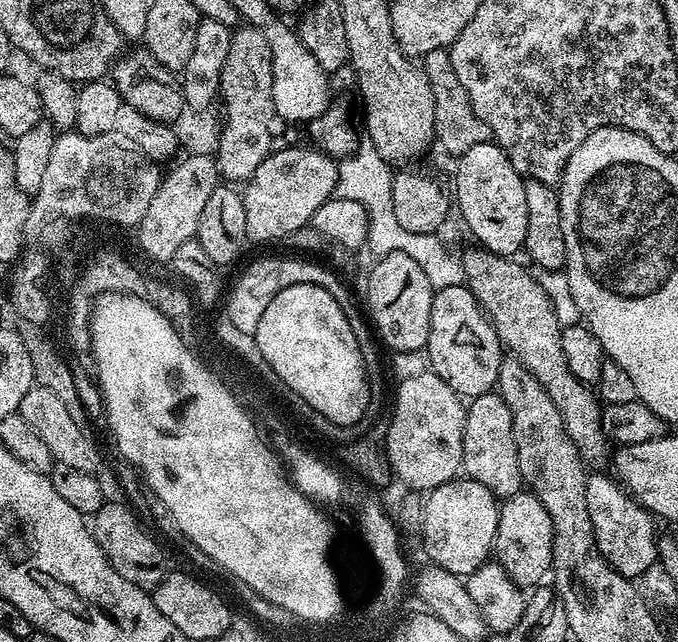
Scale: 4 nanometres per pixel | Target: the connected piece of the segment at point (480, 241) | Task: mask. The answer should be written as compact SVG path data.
M495 142L479 144L466 150L466 154L459 157L456 168L456 196L454 192L454 204L460 207L464 215L464 224L472 231L472 236L477 245L487 248L490 252L497 252L499 256L509 258L517 255L524 247L526 238L526 190L524 189L525 177L514 170L510 158L504 149Z

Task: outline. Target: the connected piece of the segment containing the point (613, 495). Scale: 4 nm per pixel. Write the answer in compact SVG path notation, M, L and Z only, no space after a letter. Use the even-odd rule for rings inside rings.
M589 475L584 481L588 513L594 522L608 520L605 524L597 523L594 528L594 547L612 567L617 568L624 576L637 578L658 560L658 539L656 524L651 512L637 504L635 499L611 475ZM628 520L640 520L631 524ZM656 523L656 524L655 524Z

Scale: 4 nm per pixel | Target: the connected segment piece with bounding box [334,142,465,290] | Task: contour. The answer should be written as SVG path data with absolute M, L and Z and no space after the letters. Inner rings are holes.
M364 142L357 147L351 156L346 156L338 164L338 182L334 195L338 198L350 198L358 202L368 215L368 243L376 254L386 252L401 252L414 258L426 278L430 278L433 290L464 284L464 266L459 259L456 260L448 253L448 248L442 241L433 239L426 234L410 234L410 230L398 226L398 218L394 218L394 202L392 201L392 178L394 172L387 160L383 160L378 150L371 143Z

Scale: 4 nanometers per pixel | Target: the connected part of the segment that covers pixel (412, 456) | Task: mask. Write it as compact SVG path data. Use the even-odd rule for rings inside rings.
M431 370L408 376L396 388L396 413L388 428L386 451L395 479L412 490L449 484L462 472L465 401Z

